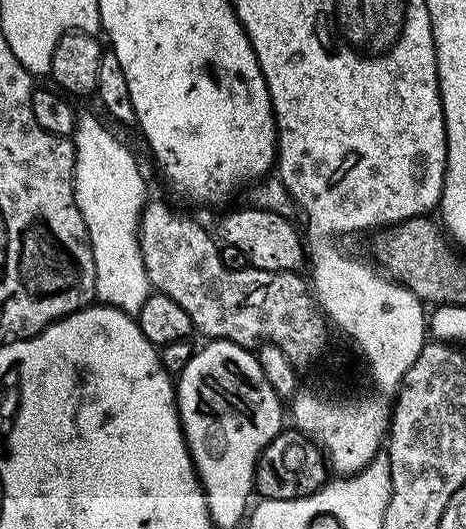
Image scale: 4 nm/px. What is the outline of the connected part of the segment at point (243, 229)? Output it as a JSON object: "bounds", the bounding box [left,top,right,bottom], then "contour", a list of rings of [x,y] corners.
{"bounds":[215,208,307,273],"contour":[[[244,208],[233,209],[218,219],[217,233],[215,229],[216,240],[221,245],[239,247],[252,268],[276,273],[292,273],[300,270],[307,261],[307,245],[303,240],[302,230],[296,229],[296,224],[292,220],[277,215],[274,211]]]}

